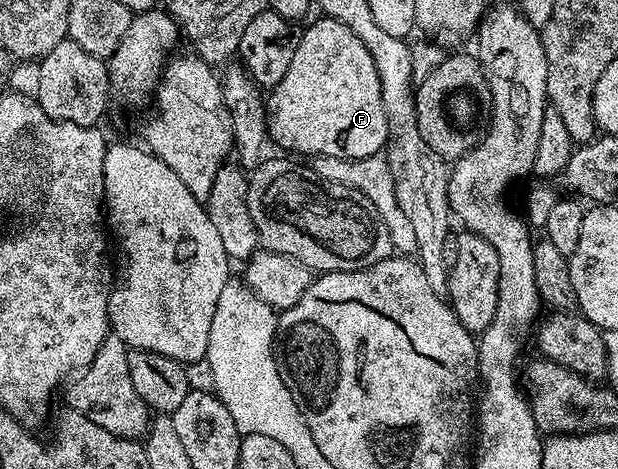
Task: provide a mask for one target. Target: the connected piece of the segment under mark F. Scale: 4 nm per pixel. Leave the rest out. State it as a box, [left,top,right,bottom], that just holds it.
[266,18,388,158]

